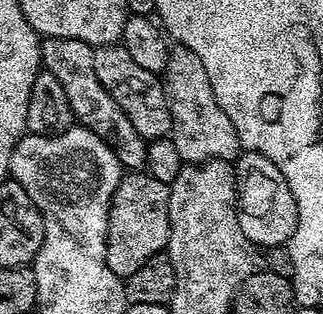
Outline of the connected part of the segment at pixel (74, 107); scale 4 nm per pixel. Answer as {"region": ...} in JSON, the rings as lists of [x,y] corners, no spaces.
{"region":[[[47,37],[40,46],[40,59],[43,71],[54,74],[66,90],[66,99],[70,102],[73,121],[81,128],[89,128],[102,142],[106,142],[114,150],[118,162],[125,169],[140,170],[147,162],[148,144],[144,137],[134,130],[130,118],[122,114],[122,106],[110,98],[110,94],[98,82],[98,74],[94,74],[93,45],[78,42],[78,38]]]}

